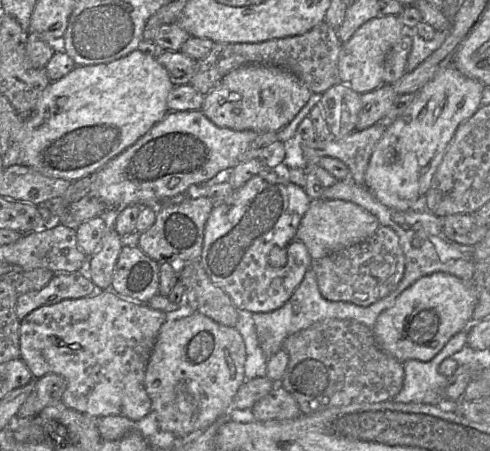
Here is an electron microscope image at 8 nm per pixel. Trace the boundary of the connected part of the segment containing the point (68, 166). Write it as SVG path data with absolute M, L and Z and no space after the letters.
M138 49L115 61L97 65L76 66L67 75L57 81L51 81L39 97L34 110L25 119L25 137L21 143L19 164L33 168L44 176L62 178L75 182L85 176L91 175L103 167L111 159L132 146L138 139L146 134L156 123L161 121L169 112L167 106L168 95L173 89L168 72L155 57Z

